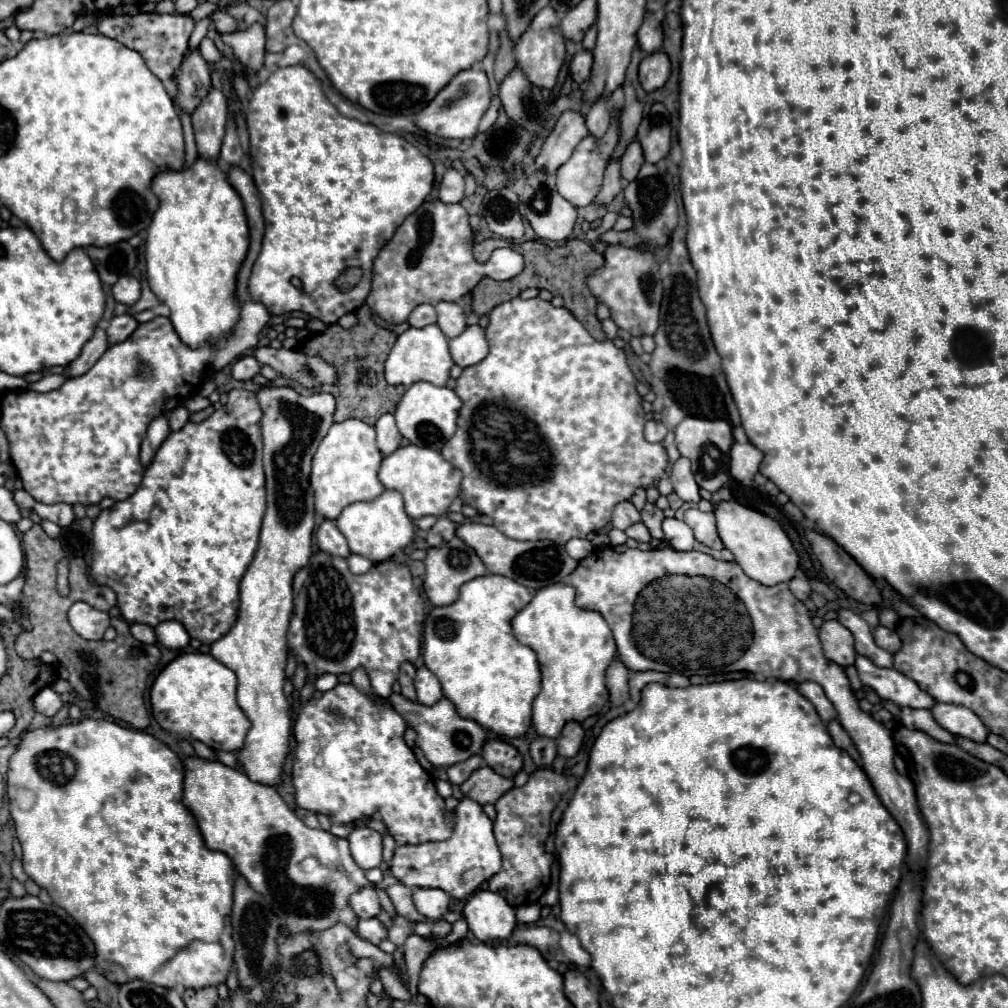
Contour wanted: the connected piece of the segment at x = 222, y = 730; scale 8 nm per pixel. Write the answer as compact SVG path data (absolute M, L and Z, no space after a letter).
M182 653L172 663L164 667L164 671L156 677L152 691L150 691L152 715L164 731L176 733L186 741L202 741L214 751L240 751L244 747L244 739L250 731L250 719L236 703L236 675L226 665L216 661L212 655L204 653Z

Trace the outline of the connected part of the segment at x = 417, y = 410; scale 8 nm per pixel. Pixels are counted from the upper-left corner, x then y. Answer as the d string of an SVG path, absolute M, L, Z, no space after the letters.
M426 381L414 383L410 389L406 389L406 393L402 395L402 399L400 399L400 403L398 403L396 411L394 411L398 431L412 445L430 447L430 449L440 451L444 447L444 443L456 431L456 419L458 419L460 405L462 403L460 403L458 395L448 387L436 387L436 385L426 383Z

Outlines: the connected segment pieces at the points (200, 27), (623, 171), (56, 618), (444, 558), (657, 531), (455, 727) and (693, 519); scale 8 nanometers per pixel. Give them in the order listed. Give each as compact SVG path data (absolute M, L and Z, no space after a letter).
M212 15L204 17L202 21L198 21L196 27L194 27L194 33L192 33L190 41L188 41L188 49L196 49L200 45L200 41L206 37L206 33L208 33L210 27L212 27Z
M634 141L632 145L628 145L624 157L620 159L620 175L626 179L626 181L634 181L640 167L644 163L644 157L642 157L642 149L638 145L638 141Z
M34 525L30 531L22 535L22 545L26 553L26 585L24 585L24 605L28 609L28 619L32 623L32 631L20 633L16 639L16 651L24 659L36 659L42 651L50 651L58 657L58 661L70 671L70 685L86 699L98 703L98 707L136 729L148 727L148 709L144 705L144 687L148 675L158 667L160 649L156 645L146 645L140 641L132 641L128 635L130 629L118 629L118 637L114 641L88 641L82 639L68 625L68 609L76 601L86 601L100 611L108 611L116 605L116 595L108 587L96 587L88 581L86 565L82 559L70 561L70 595L60 597L56 591L56 565L64 557L64 549L58 539L48 537L40 525Z
M454 537L452 541L448 541L446 545L442 545L438 549L428 549L428 555L426 555L424 563L426 563L424 593L430 599L432 607L452 605L452 601L456 601L456 597L458 597L458 589L464 583L486 575L486 567L480 561L480 557L476 555L476 551L472 547L468 547L460 537Z
M646 503L646 507L642 509L642 523L648 527L648 531L650 531L650 535L654 539L662 539L664 537L662 521L664 521L664 513L656 505Z
M390 695L386 699L386 703L404 717L404 721L416 729L416 745L424 751L426 759L434 765L434 767L452 767L460 761L466 761L472 755L478 755L484 741L486 741L486 731L472 719L464 719L456 713L456 707L442 697L436 705L426 707L420 703L410 703L408 699L404 699L402 695Z
M688 509L684 513L684 521L692 527L696 539L712 549L722 549L722 541L716 531L716 515L714 513L704 513L700 509Z

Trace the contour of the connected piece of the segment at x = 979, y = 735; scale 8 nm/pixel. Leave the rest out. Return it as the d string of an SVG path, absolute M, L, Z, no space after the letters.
M936 703L930 711L932 711L936 723L956 737L966 737L966 739L972 739L976 743L984 743L988 737L988 729L964 705Z

